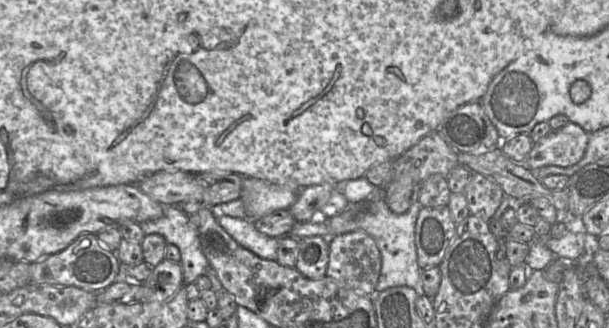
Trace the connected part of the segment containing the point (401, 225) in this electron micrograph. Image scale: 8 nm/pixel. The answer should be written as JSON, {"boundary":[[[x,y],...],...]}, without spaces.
{"boundary":[[[378,188],[373,192],[372,198],[360,207],[361,210],[355,218],[346,222],[345,231],[361,230],[374,239],[381,255],[381,271],[376,293],[398,286],[420,290],[423,270],[418,265],[415,228],[418,214],[423,208],[422,204],[416,201],[405,213],[395,214],[385,201],[384,189]]]}

